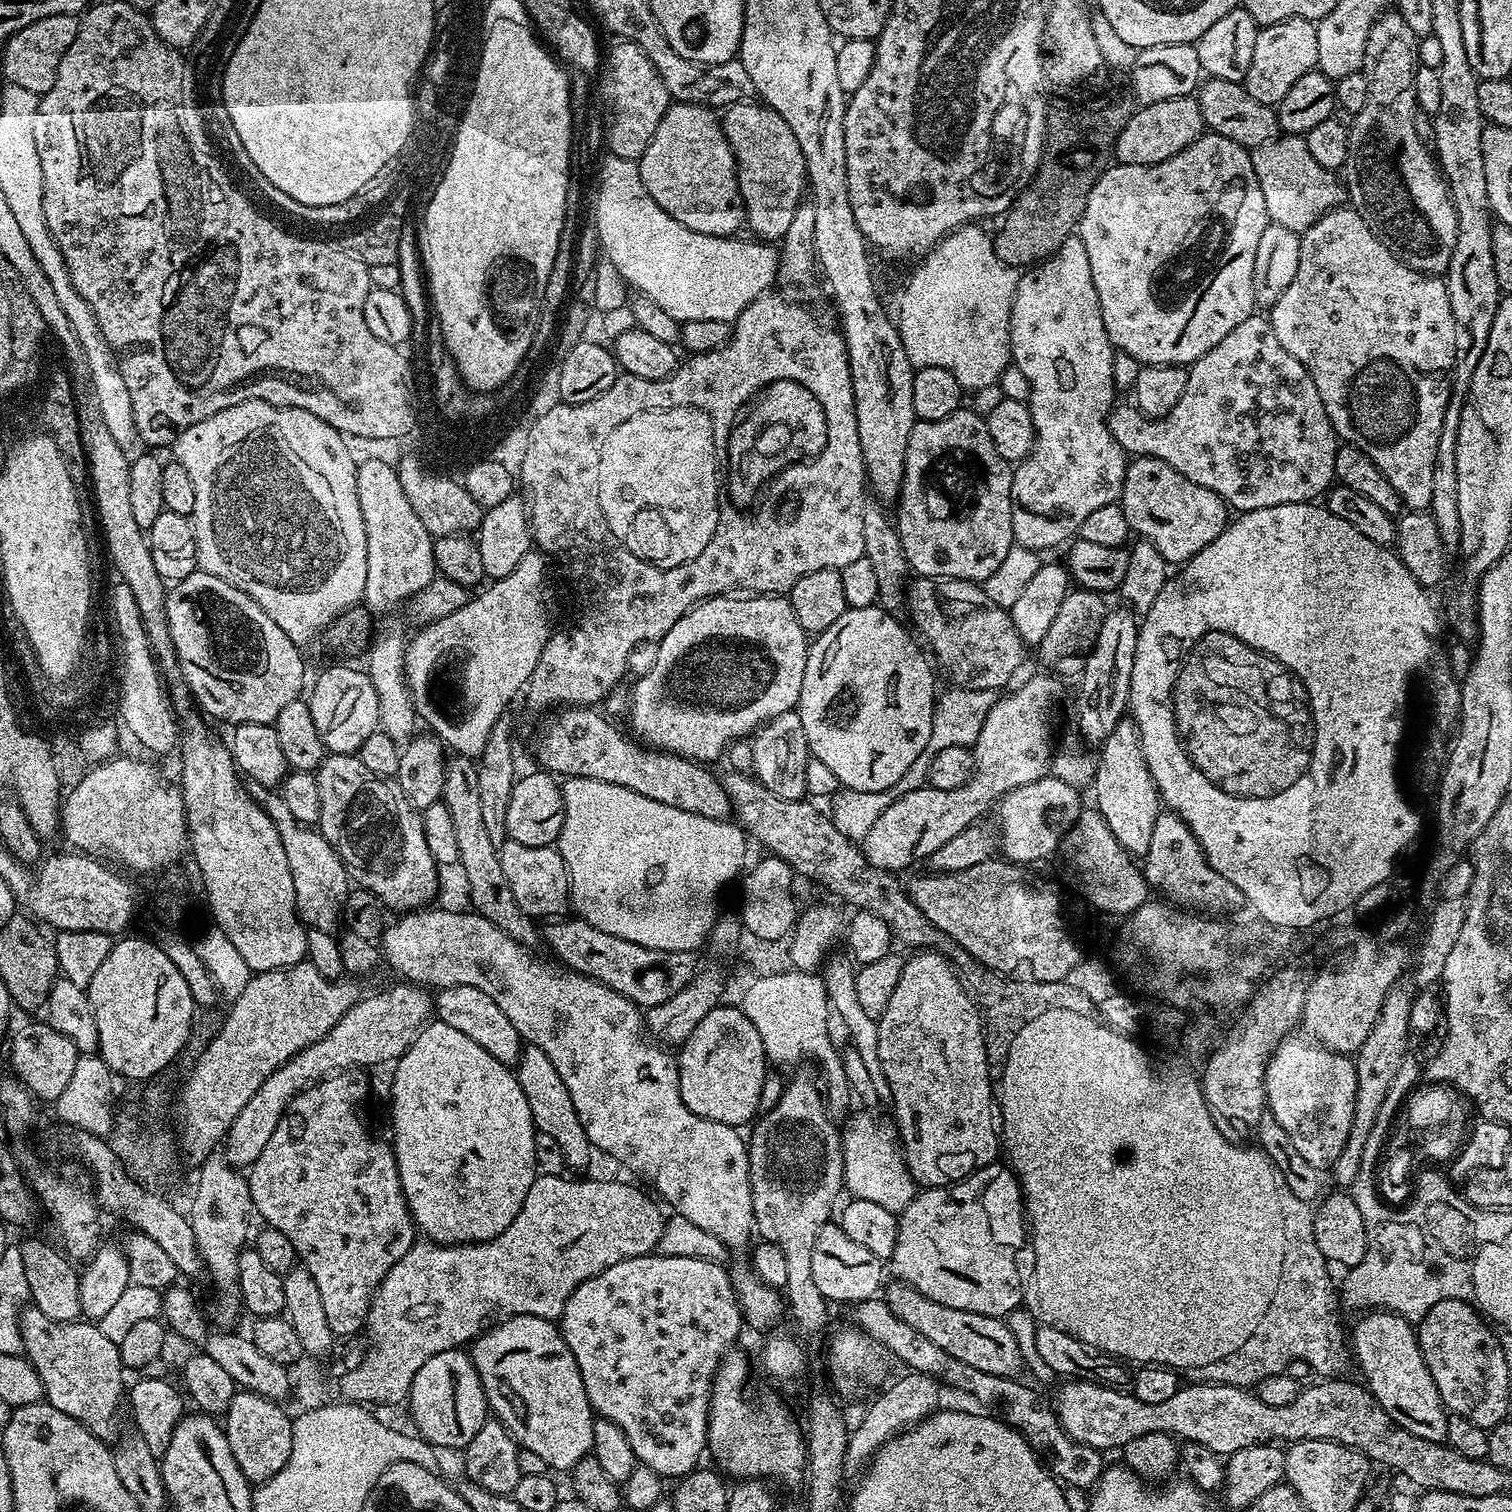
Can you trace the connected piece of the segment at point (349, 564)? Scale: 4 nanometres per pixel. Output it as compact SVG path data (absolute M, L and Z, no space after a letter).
M247 400L246 402L238 402L238 406L230 406L226 410L222 410L218 414L214 414L210 418L206 418L202 422L198 422L194 426L187 428L185 432L180 433L176 437L174 445L174 458L182 466L186 466L186 471L190 473L190 478L194 481L194 510L191 514L191 522L193 530L196 532L196 562L199 571L209 572L218 578L222 578L226 582L230 582L230 586L234 586L238 590L245 592L250 598L254 598L254 602L258 602L258 606L262 606L262 610L266 610L266 614L270 614L270 618L274 618L274 622L278 622L278 626L286 634L286 638L290 638L298 646L305 646L312 639L319 637L324 629L332 623L336 617L341 616L347 608L357 607L363 601L364 591L366 590L366 522L362 522L362 506L358 506L358 486L356 485L357 461L352 461L352 452L348 449L349 441L338 431L334 430L334 426L330 426L326 422L322 422L322 418L314 418L314 414L310 414L306 410L298 410L297 408L279 408L273 404L267 404L261 400Z

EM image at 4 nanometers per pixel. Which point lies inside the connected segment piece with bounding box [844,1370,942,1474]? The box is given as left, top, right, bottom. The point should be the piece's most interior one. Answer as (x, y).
(911, 1398)

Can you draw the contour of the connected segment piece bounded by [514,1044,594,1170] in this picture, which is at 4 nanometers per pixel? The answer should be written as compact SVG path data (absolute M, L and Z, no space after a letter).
M524 1044L520 1049L520 1058L514 1071L518 1078L518 1086L522 1086L522 1094L526 1094L526 1102L530 1102L530 1114L537 1132L549 1132L562 1149L562 1158L566 1158L568 1168L584 1168L594 1157L592 1143L586 1138L586 1130L582 1130L582 1122L578 1122L578 1110L574 1110L574 1102L570 1099L570 1090L566 1090L566 1082L558 1075L554 1062L538 1046Z

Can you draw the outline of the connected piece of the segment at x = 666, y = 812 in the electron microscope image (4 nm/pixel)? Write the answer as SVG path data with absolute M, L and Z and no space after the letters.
M594 778L565 779L562 784L564 793L564 821L560 831L558 847L568 867L568 886L570 904L577 908L579 919L590 922L590 926L598 926L598 930L606 930L606 934L618 934L618 938L626 938L626 942L638 942L638 946L646 946L654 950L670 950L671 952L696 952L712 935L712 926L716 922L718 909L716 899L720 891L735 878L741 875L745 867L744 855L748 852L749 837L739 823L731 819L715 820L702 814L690 814L686 810L678 810L674 806L662 806L662 802L654 802L654 798L646 798L646 794L638 794L626 786L618 786L610 782L598 782Z

